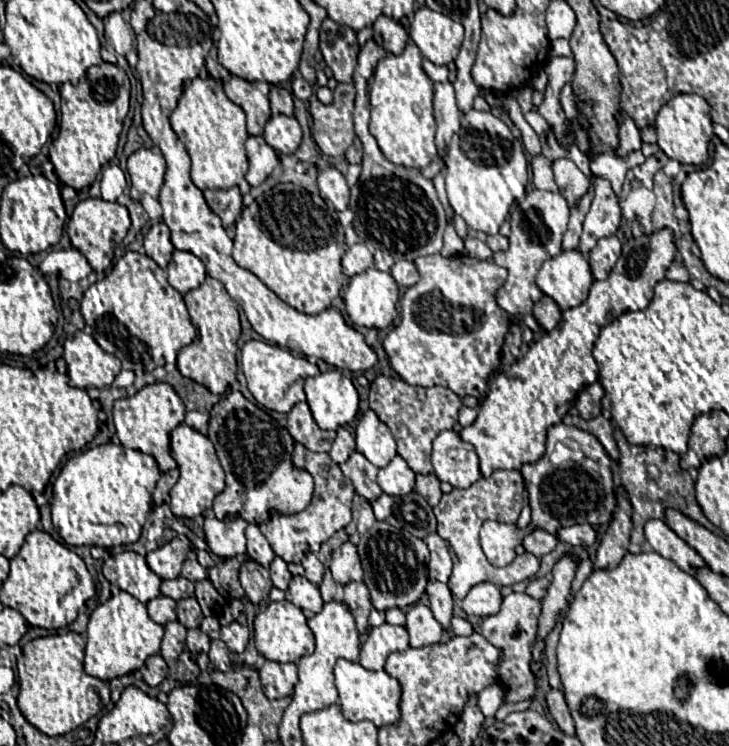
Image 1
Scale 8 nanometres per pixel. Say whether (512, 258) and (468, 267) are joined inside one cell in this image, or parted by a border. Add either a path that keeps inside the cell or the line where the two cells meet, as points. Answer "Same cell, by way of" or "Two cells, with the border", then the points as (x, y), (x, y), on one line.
Two cells, with the border (491, 261), (508, 270), (507, 280), (496, 292), (496, 302), (502, 310), (505, 310), (513, 317)

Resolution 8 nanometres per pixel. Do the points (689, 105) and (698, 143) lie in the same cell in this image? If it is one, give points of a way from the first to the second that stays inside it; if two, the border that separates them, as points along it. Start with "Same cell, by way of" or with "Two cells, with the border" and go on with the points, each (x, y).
Same cell, by way of (696, 122)

